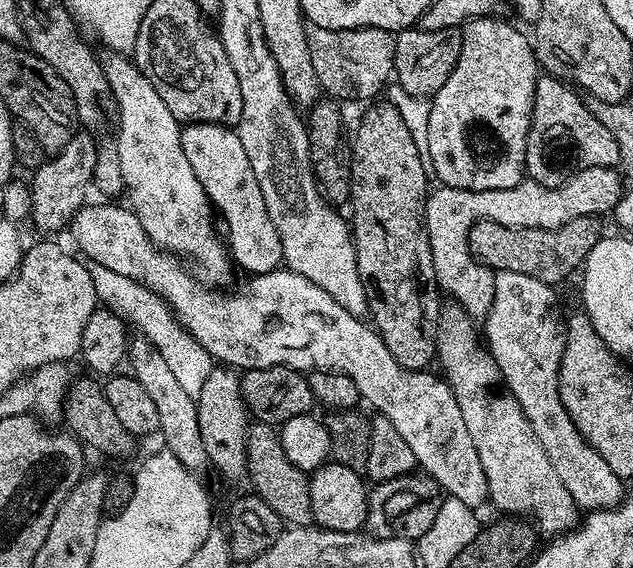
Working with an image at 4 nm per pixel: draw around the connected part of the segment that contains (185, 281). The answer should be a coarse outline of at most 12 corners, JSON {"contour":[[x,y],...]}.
{"contour":[[82,205],[89,261],[158,293],[214,362],[335,371],[424,476],[489,501],[444,376],[278,267],[203,285],[132,208]]}

